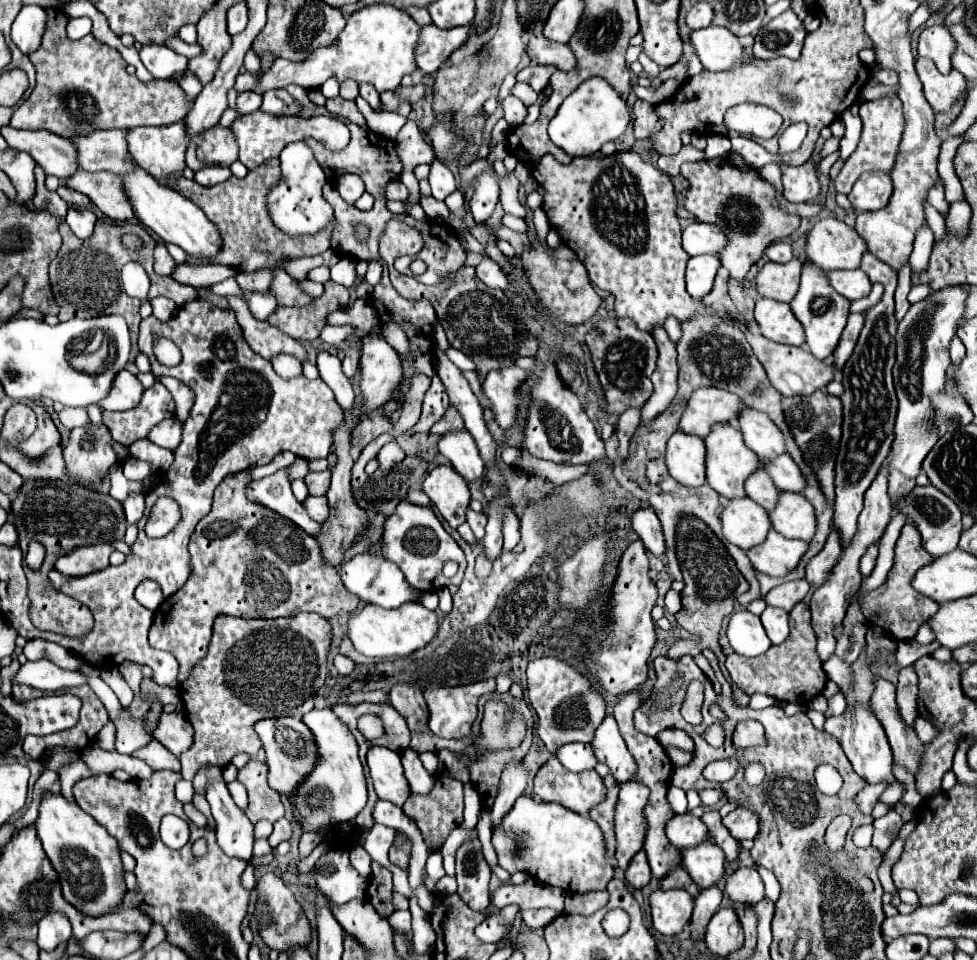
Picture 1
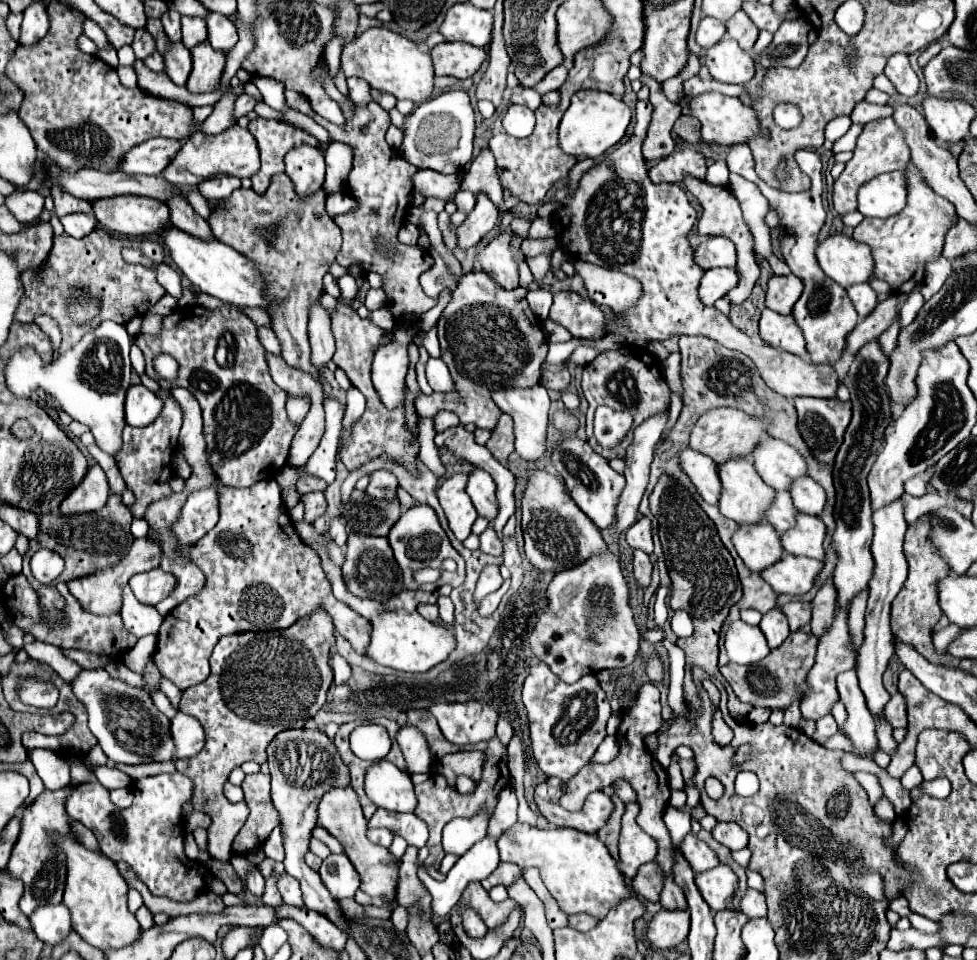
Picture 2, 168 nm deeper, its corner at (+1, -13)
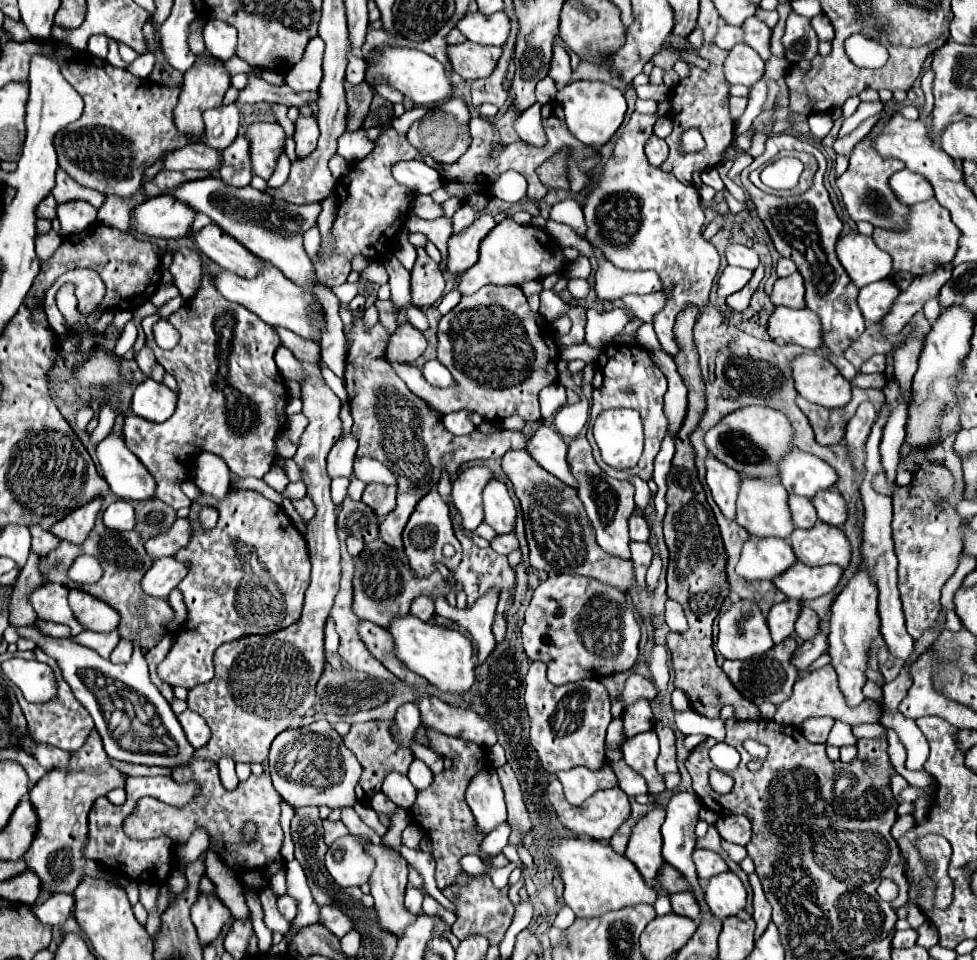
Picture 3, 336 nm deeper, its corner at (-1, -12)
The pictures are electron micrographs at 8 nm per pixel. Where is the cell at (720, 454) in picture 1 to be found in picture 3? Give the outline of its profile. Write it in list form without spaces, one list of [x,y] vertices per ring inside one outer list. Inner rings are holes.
[[[742,479],[738,495],[736,523],[744,527],[752,537],[780,537],[788,539],[794,531],[794,523],[788,511],[788,491],[768,479]]]

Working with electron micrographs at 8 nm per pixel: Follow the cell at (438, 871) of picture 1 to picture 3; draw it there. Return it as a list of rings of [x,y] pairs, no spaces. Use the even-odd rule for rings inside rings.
[[[502,823],[494,831],[488,833],[486,841],[482,843],[482,849],[488,855],[498,855],[508,845],[508,837],[510,837],[510,827],[508,827],[508,823]]]

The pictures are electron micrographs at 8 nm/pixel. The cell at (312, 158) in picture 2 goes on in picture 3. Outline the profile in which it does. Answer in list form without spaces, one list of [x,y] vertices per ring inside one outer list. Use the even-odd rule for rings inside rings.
[[[300,115],[300,119],[296,119],[296,133],[294,133],[294,141],[296,141],[296,155],[308,157],[318,143],[318,123],[314,115]]]

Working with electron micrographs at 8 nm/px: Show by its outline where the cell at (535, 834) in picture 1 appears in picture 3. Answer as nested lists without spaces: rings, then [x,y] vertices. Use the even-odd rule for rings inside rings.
[[[582,837],[562,839],[550,849],[550,859],[564,881],[564,901],[576,913],[576,917],[600,917],[608,911],[638,903],[654,905],[658,897],[656,889],[644,881],[630,859],[618,855],[610,845],[600,841],[588,841]]]

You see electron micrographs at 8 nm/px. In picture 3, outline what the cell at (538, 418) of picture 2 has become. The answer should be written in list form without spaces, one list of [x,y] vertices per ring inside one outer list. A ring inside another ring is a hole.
[[[546,423],[538,425],[538,429],[530,435],[530,443],[528,443],[526,451],[548,473],[552,473],[554,477],[558,477],[560,481],[564,481],[570,487],[576,487],[576,477],[572,475],[572,471],[568,467],[568,461],[566,461],[568,445]]]

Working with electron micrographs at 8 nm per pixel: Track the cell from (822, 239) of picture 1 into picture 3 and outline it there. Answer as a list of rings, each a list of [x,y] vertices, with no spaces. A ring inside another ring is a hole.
[[[852,233],[840,237],[836,243],[836,253],[856,287],[886,279],[892,273],[890,255],[878,249],[868,235]]]

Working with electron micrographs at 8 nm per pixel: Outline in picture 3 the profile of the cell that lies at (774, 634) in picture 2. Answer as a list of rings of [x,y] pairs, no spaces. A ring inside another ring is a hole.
[[[786,599],[770,609],[768,627],[774,643],[782,643],[786,637],[794,633],[794,623],[800,615],[800,609],[802,609],[800,601],[794,601],[794,599]]]

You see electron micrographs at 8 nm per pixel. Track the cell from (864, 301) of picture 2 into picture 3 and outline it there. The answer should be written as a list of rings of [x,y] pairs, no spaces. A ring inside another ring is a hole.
[[[890,279],[876,281],[872,285],[862,287],[858,295],[858,305],[862,309],[864,319],[872,323],[878,323],[880,319],[884,319],[884,315],[888,315],[888,311],[892,309],[896,295],[900,295],[900,289]]]

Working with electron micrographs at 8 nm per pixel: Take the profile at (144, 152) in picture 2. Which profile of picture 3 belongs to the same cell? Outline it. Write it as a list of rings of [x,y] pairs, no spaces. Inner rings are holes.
[[[192,143],[184,145],[182,149],[168,151],[162,155],[164,159],[164,169],[174,169],[174,171],[186,171],[186,169],[202,169],[210,171],[212,177],[220,175],[220,167],[224,163],[222,155],[204,143]]]

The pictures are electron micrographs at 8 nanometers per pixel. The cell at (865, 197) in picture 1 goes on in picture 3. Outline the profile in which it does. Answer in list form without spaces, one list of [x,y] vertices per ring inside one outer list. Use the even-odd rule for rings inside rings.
[[[908,169],[894,173],[890,179],[890,187],[898,195],[898,199],[904,201],[906,205],[914,205],[914,203],[934,197],[934,191],[932,191],[932,185],[928,183],[928,179],[924,179],[922,175],[916,175]]]

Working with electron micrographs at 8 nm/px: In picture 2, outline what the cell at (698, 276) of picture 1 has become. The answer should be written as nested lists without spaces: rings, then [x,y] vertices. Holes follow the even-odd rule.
[[[710,268],[704,272],[700,280],[698,298],[702,300],[702,304],[712,306],[730,288],[734,288],[736,282],[738,282],[738,274],[734,268]]]

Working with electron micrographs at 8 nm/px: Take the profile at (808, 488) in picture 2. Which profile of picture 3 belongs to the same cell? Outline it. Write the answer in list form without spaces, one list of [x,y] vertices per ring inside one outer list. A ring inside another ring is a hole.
[[[820,491],[814,499],[812,499],[816,511],[818,511],[818,519],[834,525],[834,527],[842,527],[848,519],[848,507],[844,497],[838,491]]]

